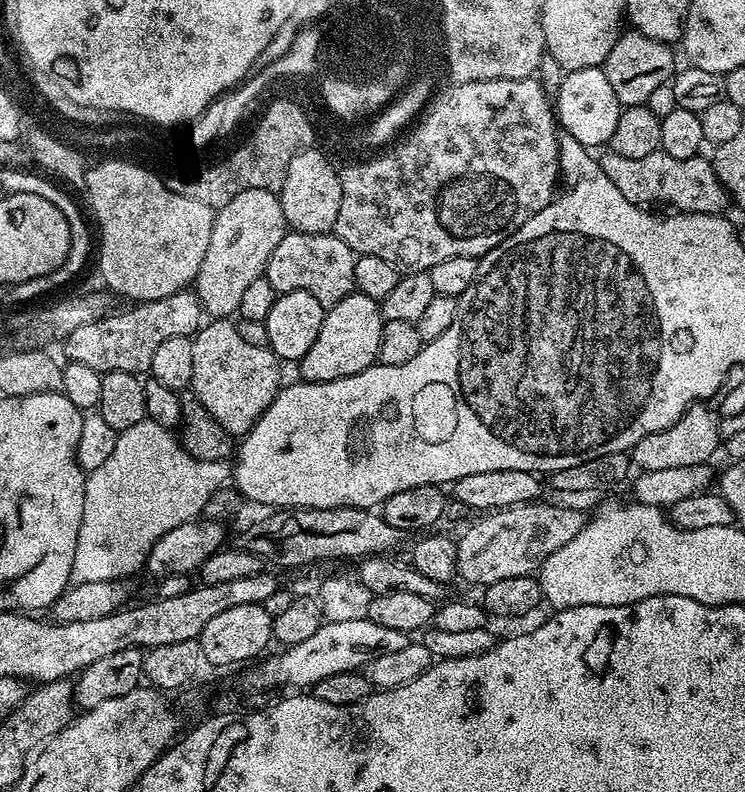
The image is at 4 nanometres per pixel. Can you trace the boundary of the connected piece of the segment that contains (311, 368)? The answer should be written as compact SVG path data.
M358 291L342 298L342 302L325 311L322 330L318 330L314 346L310 346L310 350L306 350L304 357L298 361L299 379L334 382L338 378L346 378L372 367L377 363L380 354L384 321L379 303L374 298Z

